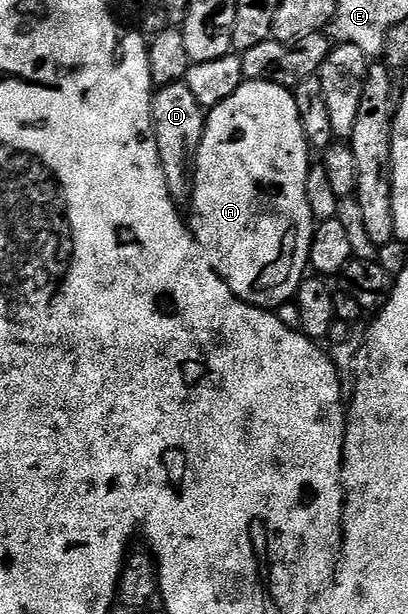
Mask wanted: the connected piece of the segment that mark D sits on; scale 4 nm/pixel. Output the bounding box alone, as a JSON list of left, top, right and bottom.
[151,81,207,207]

